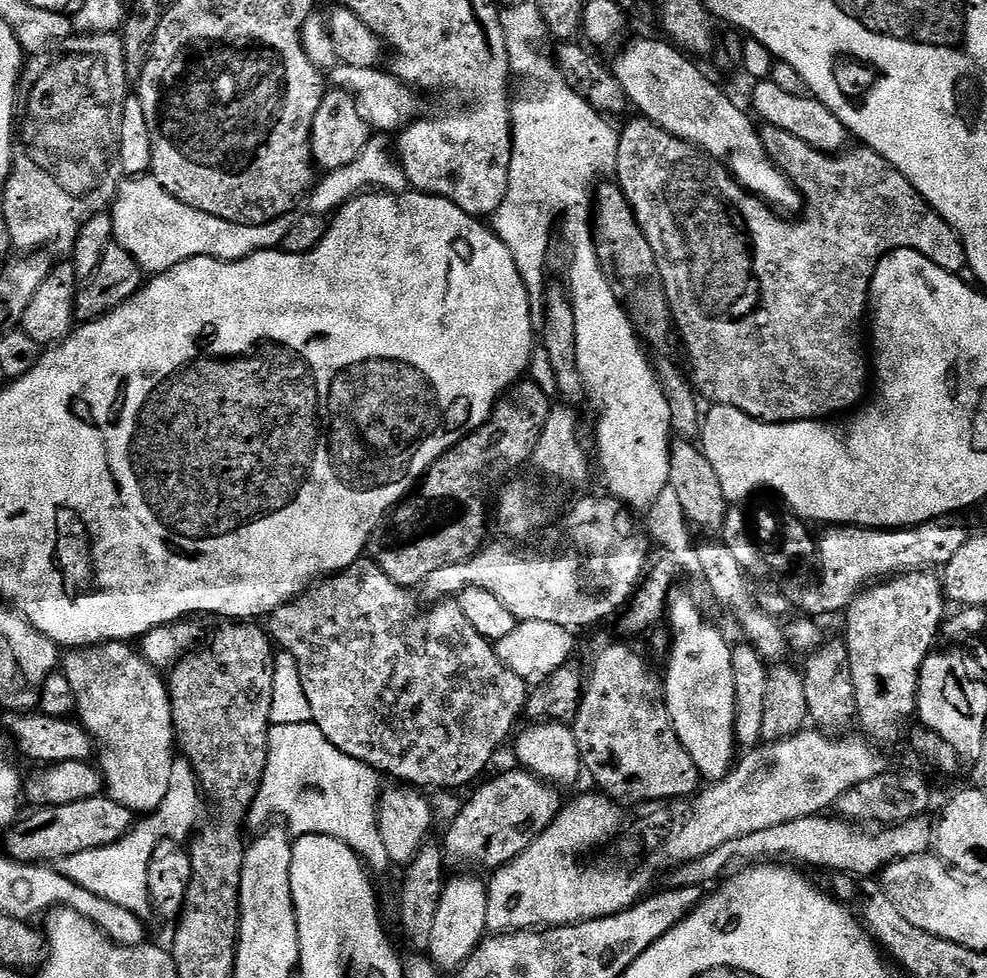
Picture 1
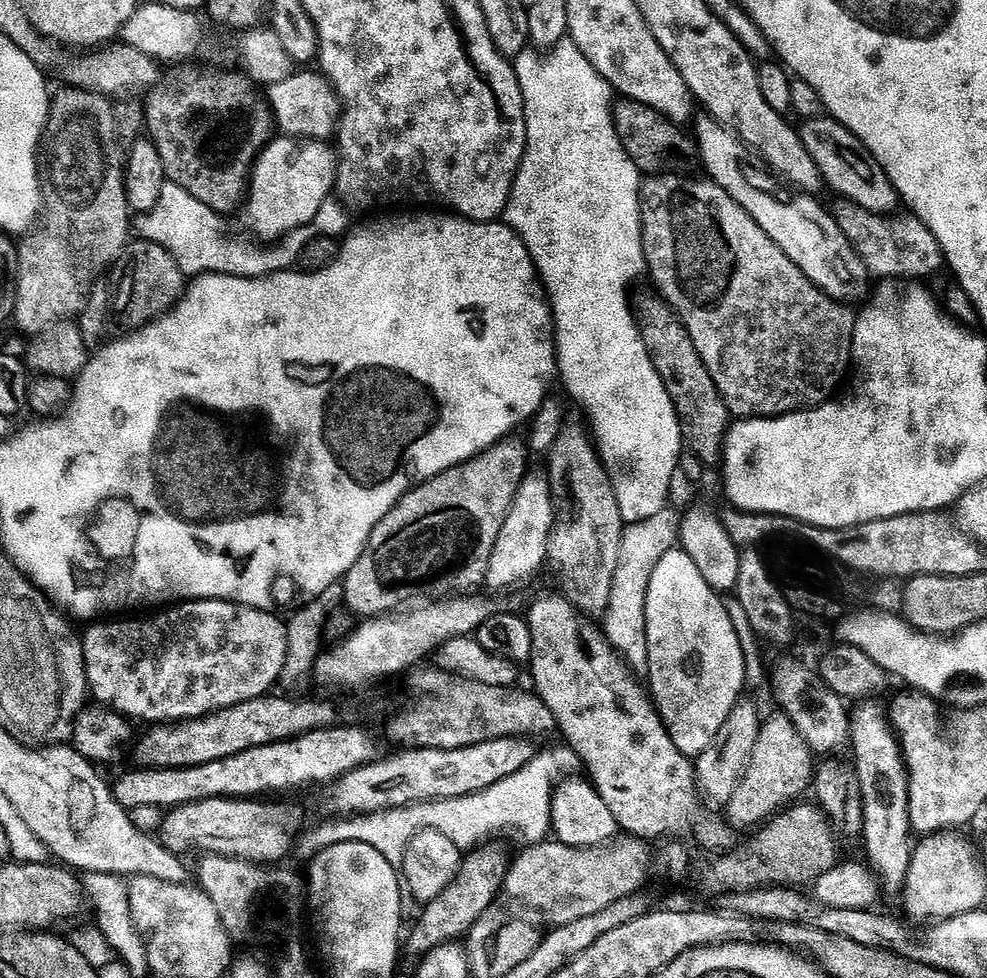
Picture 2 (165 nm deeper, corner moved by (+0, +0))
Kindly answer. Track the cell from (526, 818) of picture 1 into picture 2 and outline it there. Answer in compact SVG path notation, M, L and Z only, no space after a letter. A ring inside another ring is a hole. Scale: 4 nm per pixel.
M481 846L475 850L469 851L463 857L458 874L454 878L454 882L450 882L450 886L446 886L446 890L442 890L442 894L438 894L438 898L434 898L429 904L423 905L420 921L412 928L412 937L407 937L406 948L412 952L420 952L419 954L427 954L440 948L443 944L451 944L459 941L461 938L467 937L472 927L481 923L485 919L484 915L488 912L488 907L496 900L496 895L502 892L505 887L505 880L510 867L510 856L504 852L495 852L490 846Z

